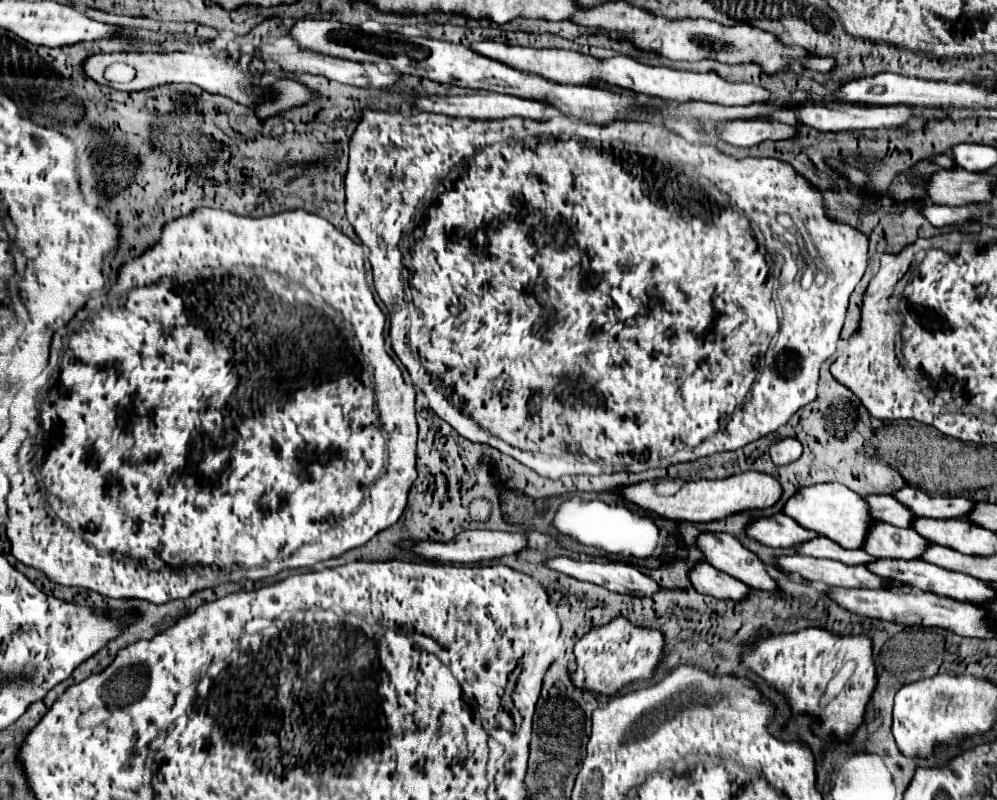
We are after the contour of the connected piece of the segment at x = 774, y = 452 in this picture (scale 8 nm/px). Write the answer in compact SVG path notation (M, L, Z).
M791 437L779 441L771 447L771 459L775 465L789 465L789 463L797 461L801 457L801 453L803 453L801 445Z

